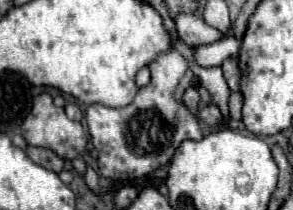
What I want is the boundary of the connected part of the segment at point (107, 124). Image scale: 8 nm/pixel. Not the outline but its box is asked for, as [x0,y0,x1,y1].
[85,49,203,181]

